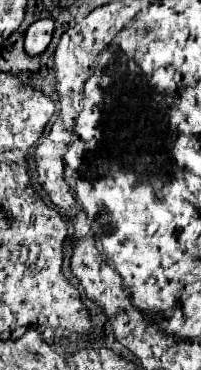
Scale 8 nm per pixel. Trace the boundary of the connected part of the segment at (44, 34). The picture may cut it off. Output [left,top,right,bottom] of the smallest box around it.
[25,19,53,55]

